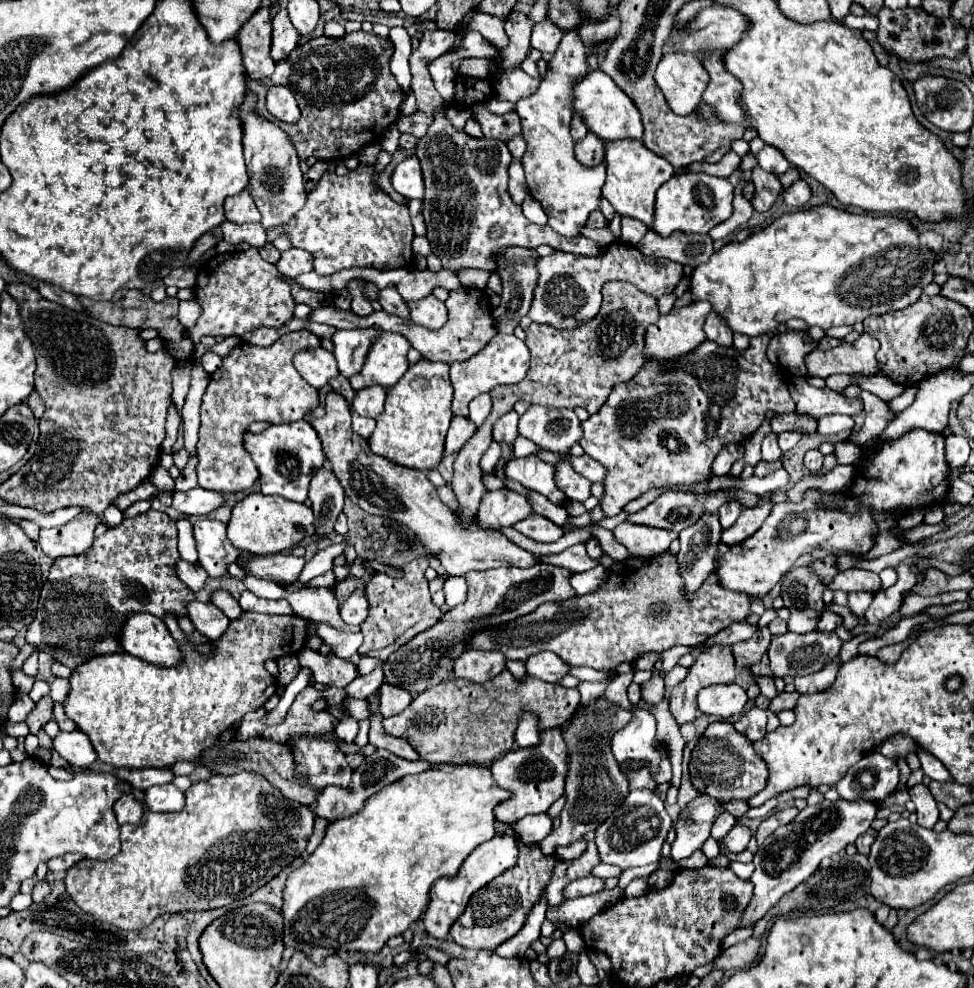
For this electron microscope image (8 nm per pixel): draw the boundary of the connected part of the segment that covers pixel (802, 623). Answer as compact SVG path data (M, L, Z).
M811 565L793 567L781 585L781 597L785 607L789 607L789 631L793 633L809 633L815 629L819 615L825 609L823 603L825 585Z

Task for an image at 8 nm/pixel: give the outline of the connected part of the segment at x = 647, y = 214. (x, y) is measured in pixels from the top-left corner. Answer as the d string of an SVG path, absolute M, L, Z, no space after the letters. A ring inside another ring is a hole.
M609 141L605 163L607 181L603 185L603 197L621 217L639 219L651 229L655 221L655 191L675 175L673 165L649 151L641 141Z

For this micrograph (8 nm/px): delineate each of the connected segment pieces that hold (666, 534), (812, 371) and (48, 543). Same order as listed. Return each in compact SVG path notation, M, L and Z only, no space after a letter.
M629 523L617 525L613 529L613 535L633 556L648 558L665 553L669 545L677 539L677 533L673 531L661 531Z
M867 333L859 335L855 343L841 343L831 351L813 349L805 357L809 377L827 379L833 373L875 373L877 371L877 339Z
M83 513L61 527L41 529L39 547L51 559L59 559L65 555L79 555L93 545L95 527L99 521L101 521L99 515Z

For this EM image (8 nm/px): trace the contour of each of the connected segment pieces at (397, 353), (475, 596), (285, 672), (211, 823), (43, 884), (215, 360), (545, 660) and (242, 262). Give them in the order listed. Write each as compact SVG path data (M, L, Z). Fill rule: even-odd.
M383 333L371 351L367 353L365 365L357 377L353 377L351 387L361 391L371 385L381 385L385 389L393 387L403 373L409 369L407 349L409 341L401 333Z
M535 563L535 565L525 567L525 569L521 569L521 567L499 567L499 569L487 569L487 571L469 571L465 575L465 581L469 585L467 601L463 605L457 605L453 611L445 613L441 623L437 623L429 631L419 633L407 645L403 645L395 653L391 653L389 659L383 665L385 681L391 683L391 685L397 685L401 689L419 691L419 693L427 691L427 689L431 689L435 685L439 685L447 677L449 669L453 667L453 659L457 659L465 651L465 637L469 637L469 633L473 633L473 629L487 629L487 627L493 627L493 625L501 625L505 621L513 621L513 619L517 619L521 615L533 613L543 603L549 603L549 601L561 603L561 601L577 597L575 589L569 583L571 575L573 575L573 571L569 571L565 567L545 565L545 563Z
M283 655L283 657L277 659L277 665L279 665L279 673L277 673L275 679L281 687L287 687L297 677L297 673L301 669L297 655Z
M213 775L207 781L195 783L185 797L187 803L181 813L145 813L141 825L125 825L121 833L121 853L111 861L81 859L67 871L65 889L81 911L119 929L139 931L163 913L219 909L249 897L269 883L293 859L303 855L313 833L313 813L283 797L263 775Z
M35 879L35 887L33 887L33 901L39 903L39 901L43 901L49 893L51 893L49 883L47 883L47 881L41 881L41 879Z
M205 353L203 355L203 359L201 359L201 367L211 375L211 373L215 373L219 367L221 367L221 357L219 355L215 355L215 353Z
M555 653L531 655L525 661L525 669L527 669L527 675L533 675L533 677L537 677L541 681L549 681L549 683L557 683L569 671L565 661L561 661Z
M255 247L207 259L199 267L193 293L195 301L201 305L201 317L197 325L189 329L189 339L193 343L199 343L203 335L243 337L253 329L281 327L293 319L295 299L291 295L291 283L277 271L275 265L261 259Z

